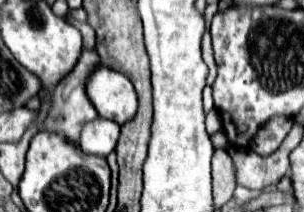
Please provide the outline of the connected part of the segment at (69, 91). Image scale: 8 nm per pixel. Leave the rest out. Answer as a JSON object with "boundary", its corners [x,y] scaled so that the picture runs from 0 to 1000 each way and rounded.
{"boundary":[[[273,236],[266,274],[253,283],[247,321],[234,330],[234,349],[220,349],[174,425],[168,443],[168,509],[148,547],[148,575],[141,575],[141,613],[155,623],[194,623],[207,632],[227,670],[240,679],[260,679],[260,642],[266,642],[266,613],[280,594],[280,575],[299,575],[306,557],[319,557],[319,519],[306,509],[306,491],[293,481],[286,443],[280,443],[280,377],[293,358],[293,340],[326,302],[326,264],[313,236]]]}

